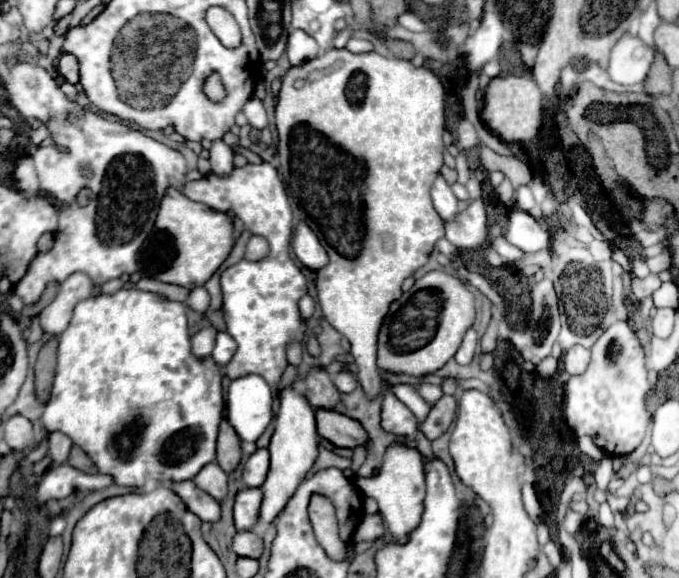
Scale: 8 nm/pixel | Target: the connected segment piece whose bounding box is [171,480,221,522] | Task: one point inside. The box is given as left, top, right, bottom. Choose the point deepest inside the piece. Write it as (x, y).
(199, 502)

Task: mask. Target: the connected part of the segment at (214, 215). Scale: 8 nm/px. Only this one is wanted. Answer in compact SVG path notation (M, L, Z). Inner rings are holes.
M167 188L155 228L149 234L141 252L141 274L159 282L177 284L187 290L203 286L213 272L225 262L233 248L233 224L227 214L215 212L199 202L189 200L177 188Z

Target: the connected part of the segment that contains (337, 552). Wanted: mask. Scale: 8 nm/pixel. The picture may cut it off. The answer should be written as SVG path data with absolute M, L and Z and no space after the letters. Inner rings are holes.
M314 494L309 504L309 518L313 524L315 538L323 546L327 556L333 560L343 560L345 542L337 534L337 518L331 502L322 495Z

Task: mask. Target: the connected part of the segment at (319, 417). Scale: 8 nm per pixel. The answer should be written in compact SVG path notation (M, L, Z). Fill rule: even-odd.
M315 410L315 420L317 420L317 434L333 442L335 446L341 448L355 448L359 444L367 444L367 432L363 426L337 412L337 410Z

